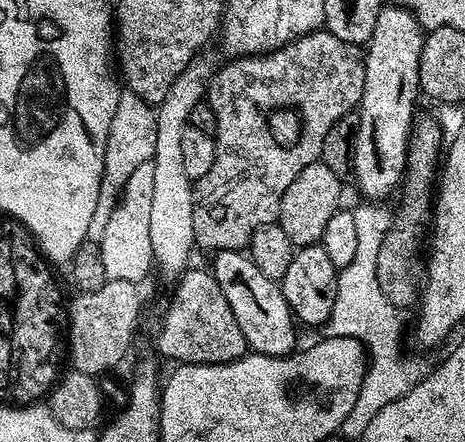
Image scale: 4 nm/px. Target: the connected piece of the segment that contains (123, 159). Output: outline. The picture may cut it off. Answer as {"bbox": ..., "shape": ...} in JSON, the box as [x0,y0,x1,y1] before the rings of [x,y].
{"bbox":[87,90,157,243],"shape":[[[120,90],[117,109],[113,113],[113,125],[109,125],[109,137],[105,149],[105,165],[101,173],[101,193],[97,197],[97,209],[93,209],[93,218],[89,221],[87,237],[99,243],[105,233],[109,217],[113,209],[119,204],[119,196],[125,189],[125,181],[140,165],[151,162],[153,153],[157,149],[157,111],[150,107],[138,91]]]}

